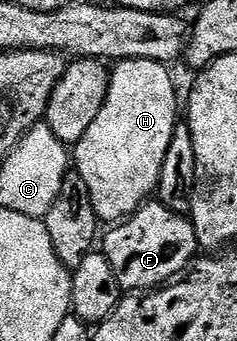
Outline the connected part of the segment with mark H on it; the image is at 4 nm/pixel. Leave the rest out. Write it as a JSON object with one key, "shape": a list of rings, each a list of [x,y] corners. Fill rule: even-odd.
{"shape":[[[125,60],[114,63],[111,83],[105,104],[97,112],[97,120],[89,124],[89,132],[73,146],[73,166],[89,187],[89,200],[100,223],[118,224],[124,218],[138,212],[139,207],[156,193],[161,164],[165,164],[165,152],[169,152],[169,140],[177,125],[175,113],[180,113],[181,98],[175,95],[175,82],[166,65],[153,60]]]}

